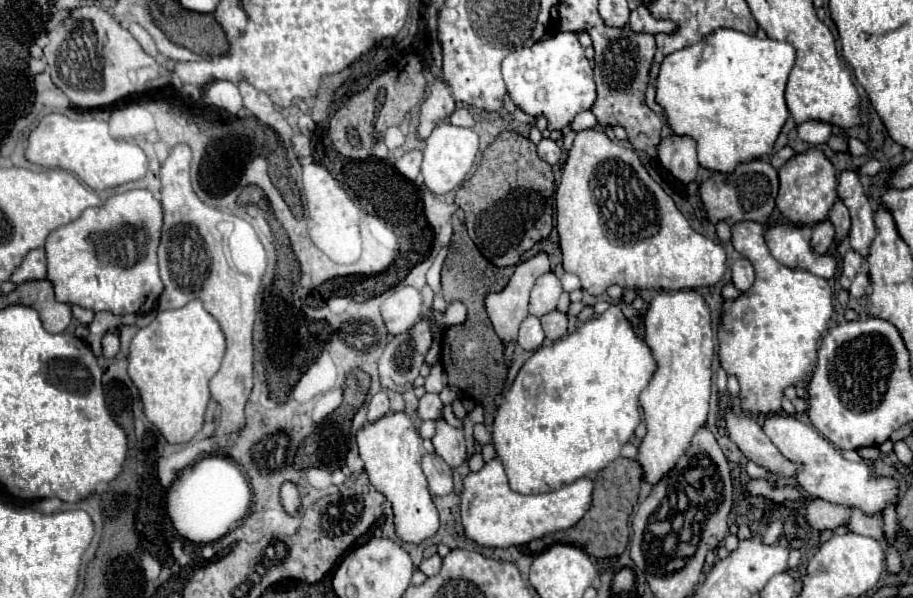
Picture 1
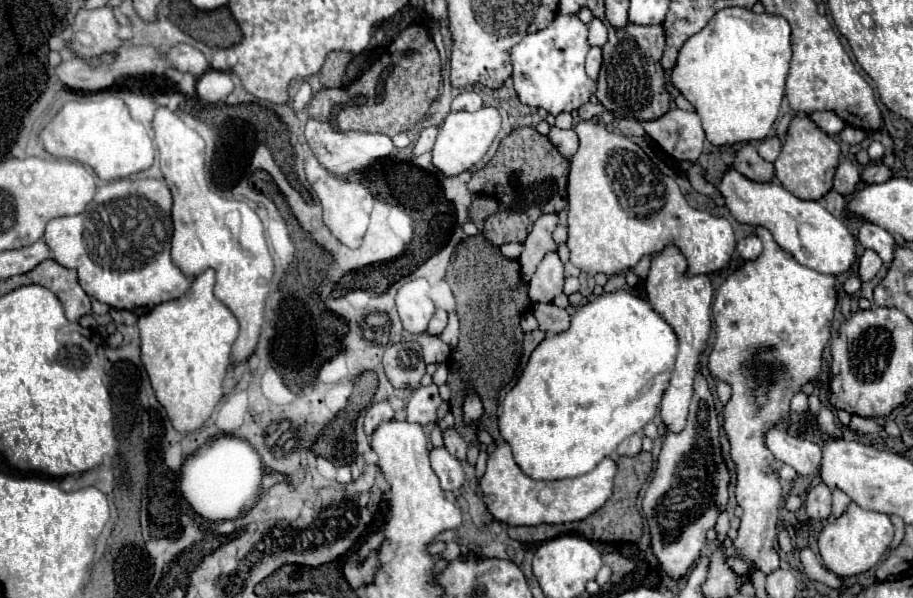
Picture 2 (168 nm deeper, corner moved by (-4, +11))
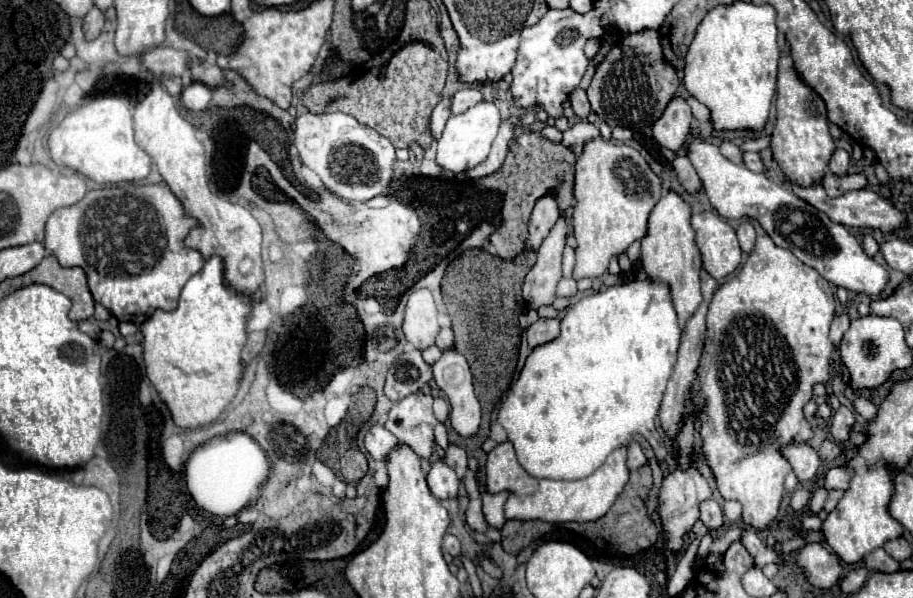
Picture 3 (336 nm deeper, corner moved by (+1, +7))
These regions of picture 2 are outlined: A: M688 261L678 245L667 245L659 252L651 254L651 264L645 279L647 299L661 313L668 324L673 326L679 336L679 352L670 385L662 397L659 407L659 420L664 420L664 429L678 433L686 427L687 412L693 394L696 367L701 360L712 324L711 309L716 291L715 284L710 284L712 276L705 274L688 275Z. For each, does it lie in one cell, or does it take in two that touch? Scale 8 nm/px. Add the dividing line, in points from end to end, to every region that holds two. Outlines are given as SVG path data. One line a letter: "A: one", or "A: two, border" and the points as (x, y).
A: one

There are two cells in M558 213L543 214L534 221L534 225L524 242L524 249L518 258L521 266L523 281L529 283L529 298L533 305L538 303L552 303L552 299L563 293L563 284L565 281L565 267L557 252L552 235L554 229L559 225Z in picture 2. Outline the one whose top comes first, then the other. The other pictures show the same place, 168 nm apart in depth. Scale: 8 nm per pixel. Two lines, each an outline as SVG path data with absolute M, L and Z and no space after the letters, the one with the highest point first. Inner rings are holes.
M558 213L543 214L534 221L534 225L524 242L524 249L518 258L523 281L529 283L543 256L550 251L557 251L552 235L559 225Z
M557 251L546 253L536 271L529 278L529 298L533 305L552 303L552 299L563 293L565 267Z

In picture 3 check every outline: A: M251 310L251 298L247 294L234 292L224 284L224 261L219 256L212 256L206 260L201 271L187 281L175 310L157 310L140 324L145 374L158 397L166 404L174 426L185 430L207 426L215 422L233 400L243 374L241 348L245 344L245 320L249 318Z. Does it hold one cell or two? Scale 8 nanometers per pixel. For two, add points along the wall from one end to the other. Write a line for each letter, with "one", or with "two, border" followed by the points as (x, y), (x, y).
A: one

